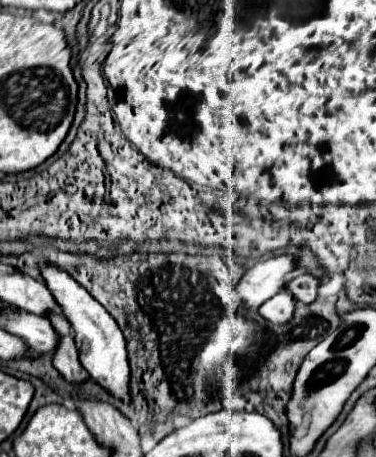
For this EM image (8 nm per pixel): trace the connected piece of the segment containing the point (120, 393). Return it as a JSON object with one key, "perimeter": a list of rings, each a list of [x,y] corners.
{"perimeter":[[[45,261],[39,267],[39,271],[41,271],[41,277],[43,277],[47,289],[51,291],[53,299],[57,301],[57,305],[63,311],[63,315],[67,317],[67,321],[75,329],[75,345],[79,349],[79,361],[81,361],[81,365],[111,395],[127,401],[129,399],[129,375],[131,375],[131,371],[129,371],[129,361],[127,361],[125,337],[119,331],[115,319],[65,269],[61,269],[61,267]]]}

